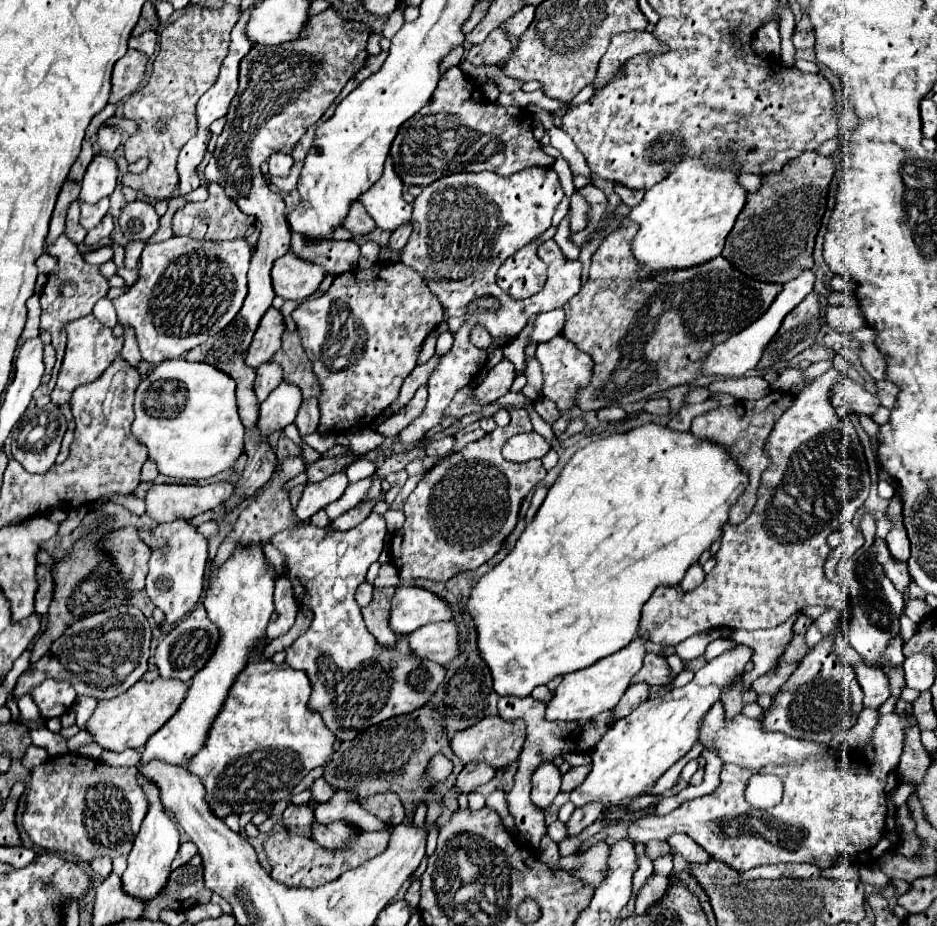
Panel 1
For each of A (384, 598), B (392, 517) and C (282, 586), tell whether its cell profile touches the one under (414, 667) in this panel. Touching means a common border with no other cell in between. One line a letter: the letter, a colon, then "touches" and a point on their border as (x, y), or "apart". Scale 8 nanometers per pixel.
A: touches (374, 636)
B: touches (385, 522)
C: touches (292, 589)

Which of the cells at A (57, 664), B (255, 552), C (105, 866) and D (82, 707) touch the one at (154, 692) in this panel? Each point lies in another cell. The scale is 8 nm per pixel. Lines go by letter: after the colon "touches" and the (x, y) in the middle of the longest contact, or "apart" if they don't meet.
A: touches (121, 693)
B: touches (169, 719)
C: apart
D: touches (91, 713)

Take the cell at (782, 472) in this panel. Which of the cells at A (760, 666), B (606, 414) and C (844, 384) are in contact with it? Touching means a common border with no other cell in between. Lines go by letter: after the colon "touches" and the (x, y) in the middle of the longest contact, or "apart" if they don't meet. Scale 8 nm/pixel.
A: touches (765, 628)
B: apart
C: touches (830, 392)

